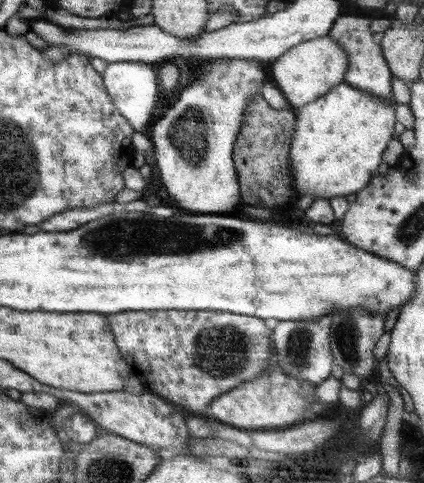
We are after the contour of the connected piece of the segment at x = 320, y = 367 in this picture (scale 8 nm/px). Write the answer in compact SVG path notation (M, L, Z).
M328 313L321 317L314 317L304 320L283 320L279 321L273 329L272 346L276 347L276 354L278 363L281 369L294 378L305 380L315 385L320 384L326 380L331 374L336 373L337 370L334 365L332 343L329 338L332 336L333 315Z

